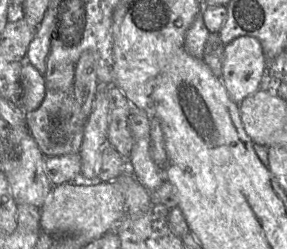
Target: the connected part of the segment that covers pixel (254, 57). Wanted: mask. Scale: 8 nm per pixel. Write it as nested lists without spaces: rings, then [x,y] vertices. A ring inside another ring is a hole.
[[[240,36],[224,47],[222,82],[238,105],[256,92],[266,73],[266,60],[258,39]]]

